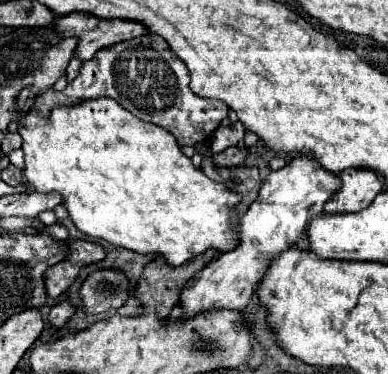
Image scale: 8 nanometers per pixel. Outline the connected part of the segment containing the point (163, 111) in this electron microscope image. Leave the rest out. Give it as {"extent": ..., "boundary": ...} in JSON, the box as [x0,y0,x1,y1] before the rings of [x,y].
{"extent":[34,34,228,146],"boundary":[[[146,34],[102,48],[92,60],[82,64],[78,76],[62,92],[56,92],[52,86],[42,90],[34,102],[34,108],[40,114],[48,114],[56,104],[74,104],[78,100],[108,96],[130,110],[136,118],[172,132],[178,146],[196,146],[212,136],[212,132],[228,116],[228,106],[224,102],[204,100],[192,94],[188,82],[188,68],[172,52],[168,42],[158,34]]]}

